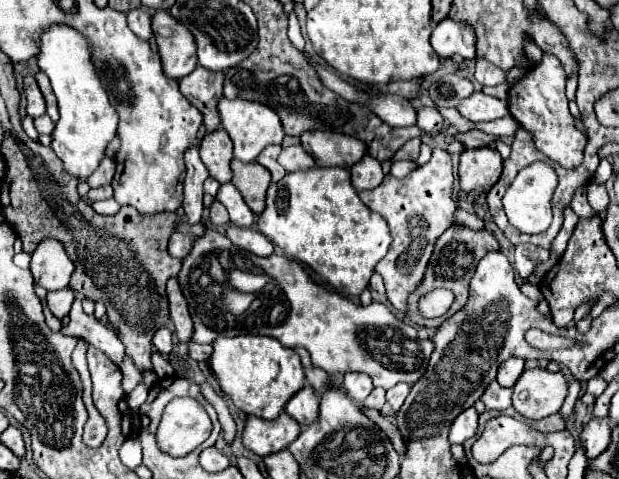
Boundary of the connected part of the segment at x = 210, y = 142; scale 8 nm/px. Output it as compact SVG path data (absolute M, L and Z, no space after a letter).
M217 129L207 133L199 145L199 153L213 179L217 179L219 183L231 181L229 163L233 159L233 151L231 151L231 137L227 135L227 131Z

